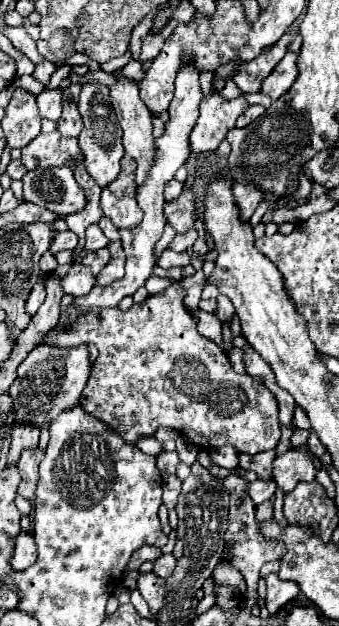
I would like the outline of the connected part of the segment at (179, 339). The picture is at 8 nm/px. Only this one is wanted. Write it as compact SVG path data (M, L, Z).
M171 282L167 290L147 296L143 302L133 304L129 310L119 310L117 306L113 306L99 310L89 308L85 312L79 312L77 306L69 304L61 310L57 326L45 334L43 342L61 348L91 342L97 346L99 358L92 365L89 394L87 383L80 405L105 424L109 424L129 444L135 444L139 436L153 436L159 426L167 426L177 430L183 438L187 438L201 450L215 450L225 444L231 444L245 454L273 450L281 436L277 420L277 398L261 378L253 378L247 372L237 374L227 354L213 340L197 332L195 318L183 302L185 296L187 290L179 282Z

